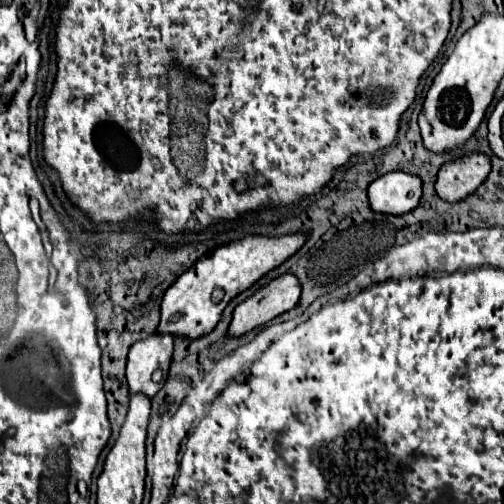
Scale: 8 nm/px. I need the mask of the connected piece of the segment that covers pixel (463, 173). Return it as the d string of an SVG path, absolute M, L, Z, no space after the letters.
M480 151L452 159L442 165L436 181L436 191L442 199L460 201L488 177L490 169L490 157Z

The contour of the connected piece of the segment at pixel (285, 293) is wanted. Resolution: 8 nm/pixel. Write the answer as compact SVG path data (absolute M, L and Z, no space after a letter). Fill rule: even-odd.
M284 273L260 287L252 297L234 309L230 335L244 335L246 331L290 311L302 293L300 279L294 273Z

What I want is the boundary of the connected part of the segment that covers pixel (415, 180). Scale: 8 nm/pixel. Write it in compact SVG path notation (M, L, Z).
M392 171L368 187L368 199L378 213L406 213L412 211L422 197L422 179L412 173Z

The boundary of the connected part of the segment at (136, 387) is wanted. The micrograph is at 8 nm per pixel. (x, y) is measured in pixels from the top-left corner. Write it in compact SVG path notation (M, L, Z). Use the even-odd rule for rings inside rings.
M152 333L146 339L136 341L130 347L126 367L130 393L144 393L148 397L154 397L162 389L162 383L154 383L152 373L156 369L168 373L172 351L174 351L174 337L168 333Z

